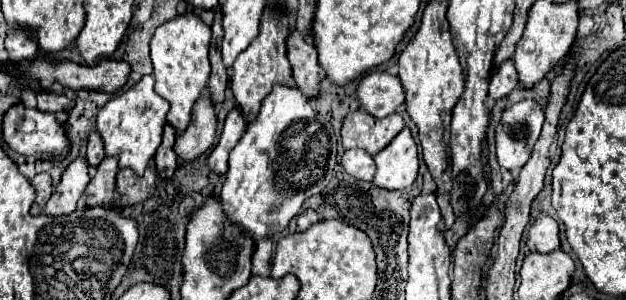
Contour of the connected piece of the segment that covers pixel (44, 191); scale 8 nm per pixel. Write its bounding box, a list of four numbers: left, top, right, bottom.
[30,173,52,207]

